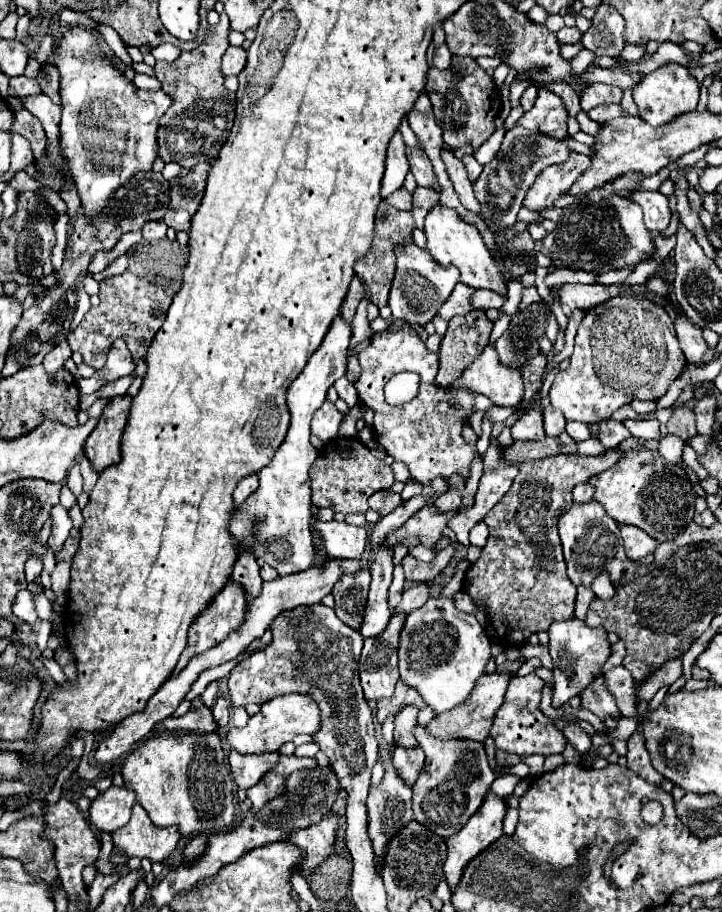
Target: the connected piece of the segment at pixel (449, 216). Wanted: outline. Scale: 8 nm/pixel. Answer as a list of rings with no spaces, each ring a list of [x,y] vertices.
[[[435,204],[429,214],[425,216],[425,234],[427,234],[427,252],[431,254],[431,258],[435,262],[439,262],[441,266],[449,266],[453,264],[459,274],[461,274],[461,282],[471,286],[471,288],[487,288],[499,294],[507,294],[507,286],[503,284],[503,278],[495,266],[495,262],[489,256],[489,250],[479,234],[479,230],[473,224],[467,224],[457,210],[447,208],[443,204]]]

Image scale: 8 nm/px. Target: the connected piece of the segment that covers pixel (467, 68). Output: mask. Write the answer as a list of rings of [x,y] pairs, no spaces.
[[[453,56],[447,70],[429,68],[425,92],[431,100],[437,124],[443,130],[443,142],[449,150],[463,146],[479,150],[479,146],[495,132],[493,122],[501,112],[501,94],[493,82],[493,76],[489,76],[473,58]]]

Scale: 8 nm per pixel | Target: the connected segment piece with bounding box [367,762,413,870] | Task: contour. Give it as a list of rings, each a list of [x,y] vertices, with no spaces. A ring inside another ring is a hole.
[[[391,762],[385,764],[385,776],[383,776],[383,780],[377,786],[371,786],[369,798],[367,798],[367,808],[369,808],[369,836],[371,836],[371,842],[373,842],[375,854],[377,854],[377,870],[381,870],[383,850],[387,848],[387,842],[395,836],[395,832],[399,832],[399,828],[403,828],[413,818],[411,788],[395,772],[395,768],[393,768]]]

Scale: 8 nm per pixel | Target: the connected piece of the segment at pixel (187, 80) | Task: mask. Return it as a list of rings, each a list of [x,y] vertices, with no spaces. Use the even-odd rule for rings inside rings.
[[[221,14],[219,24],[211,26],[205,42],[199,44],[199,48],[181,52],[181,56],[171,64],[155,64],[155,78],[161,82],[161,90],[171,98],[171,108],[159,122],[157,132],[159,158],[163,162],[177,162],[181,168],[193,168],[195,164],[199,164],[199,160],[205,160],[205,156],[179,156],[173,154],[169,148],[221,148],[225,144],[235,118],[235,94],[227,92],[221,74],[221,58],[229,48],[227,36],[229,18]],[[167,152],[171,156],[167,156]]]

